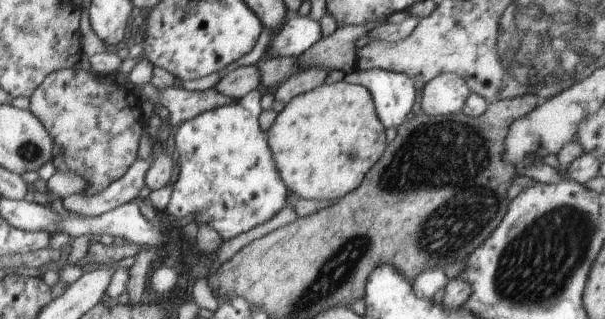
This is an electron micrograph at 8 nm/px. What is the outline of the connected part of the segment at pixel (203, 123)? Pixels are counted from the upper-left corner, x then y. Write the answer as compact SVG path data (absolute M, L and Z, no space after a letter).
M258 90L250 91L231 105L200 113L179 125L175 136L175 149L179 153L179 176L165 213L175 219L195 217L193 221L197 221L198 228L204 225L212 227L224 242L269 221L285 207L289 189L277 173L277 165L267 141L268 133L262 131L259 125L261 97Z

